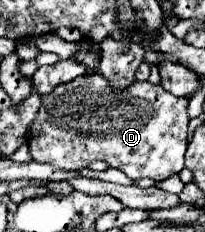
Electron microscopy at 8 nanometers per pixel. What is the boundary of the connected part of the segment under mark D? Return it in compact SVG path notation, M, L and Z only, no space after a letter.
M101 73L83 75L55 87L55 91L47 95L41 95L41 109L31 123L29 153L39 163L67 167L71 171L81 171L89 167L91 161L99 159L107 161L113 169L123 171L129 179L149 177L153 181L165 181L183 169L189 127L189 115L185 113L187 103L185 97L177 97L149 81L133 81L121 91L111 87Z

